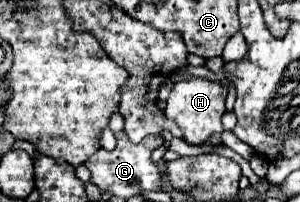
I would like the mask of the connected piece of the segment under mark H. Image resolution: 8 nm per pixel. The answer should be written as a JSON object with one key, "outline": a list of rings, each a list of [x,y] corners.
{"outline":[[[190,78],[190,80],[174,84],[174,88],[166,100],[168,106],[166,106],[164,114],[178,122],[178,126],[184,132],[184,140],[188,144],[200,146],[200,144],[208,142],[214,134],[222,134],[222,130],[224,130],[222,114],[226,112],[226,108],[224,108],[226,94],[228,94],[228,90],[218,82],[210,82],[204,78]]]}

